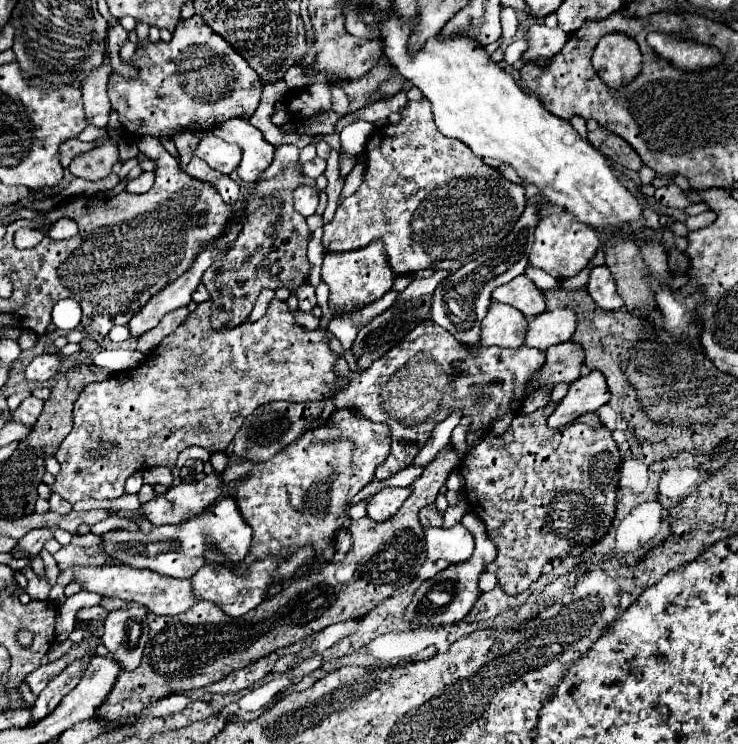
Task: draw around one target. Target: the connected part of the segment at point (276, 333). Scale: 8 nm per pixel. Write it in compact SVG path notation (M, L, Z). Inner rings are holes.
M274 298L268 312L258 322L246 322L244 328L220 332L210 326L210 306L210 302L198 304L198 308L156 346L166 350L154 350L140 366L112 374L104 382L88 384L80 392L74 402L72 432L62 440L54 456L60 462L60 472L56 474L52 492L72 504L86 498L118 498L124 494L124 480L132 472L152 466L172 466L176 464L178 452L188 446L222 452L232 442L244 418L260 404L272 400L324 400L324 394L338 382L334 374L338 356L328 348L324 334L320 330L308 332L296 326L294 314L288 312L286 302Z

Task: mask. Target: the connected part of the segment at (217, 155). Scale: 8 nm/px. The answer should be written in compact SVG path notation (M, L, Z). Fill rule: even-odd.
M206 134L200 140L200 144L194 148L192 156L202 158L204 162L208 162L214 170L222 174L230 174L240 164L242 152L236 144L226 144L222 138L214 134Z

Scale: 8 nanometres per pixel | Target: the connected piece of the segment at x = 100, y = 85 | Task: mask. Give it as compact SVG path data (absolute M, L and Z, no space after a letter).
M104 60L104 66L88 78L82 86L82 100L84 100L84 112L86 112L86 122L96 126L96 128L106 128L108 124L108 112L110 112L110 102L106 94L106 84L110 76L110 60Z

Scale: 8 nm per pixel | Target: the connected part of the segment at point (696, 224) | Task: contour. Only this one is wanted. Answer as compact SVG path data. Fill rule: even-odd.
M708 209L698 215L689 216L684 222L688 234L693 232L694 230L698 230L710 225L717 218L717 214L715 211Z

